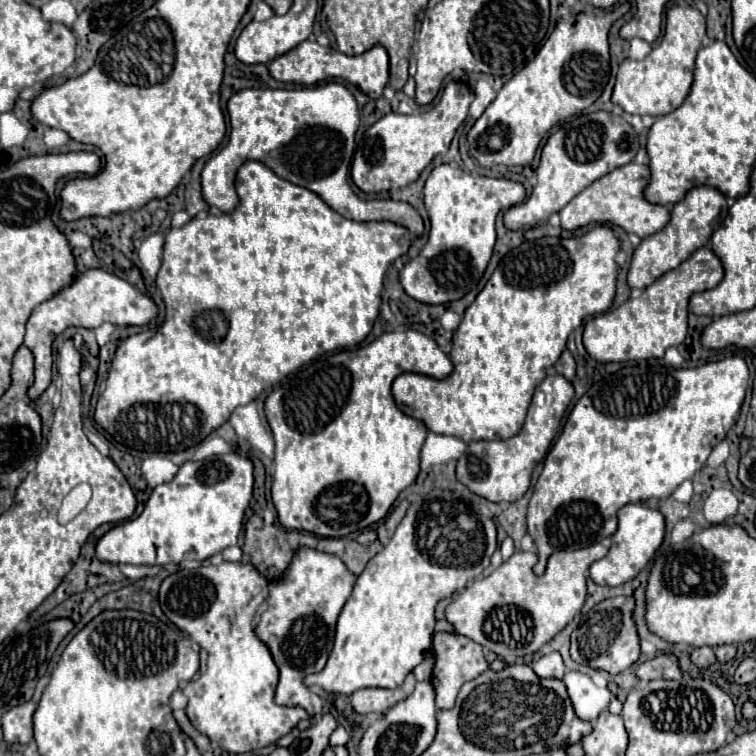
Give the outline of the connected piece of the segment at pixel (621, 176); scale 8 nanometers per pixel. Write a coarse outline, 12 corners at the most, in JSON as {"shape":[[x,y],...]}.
{"shape":[[627,163],[559,211],[561,227],[619,225],[641,239],[669,223],[647,165]]}

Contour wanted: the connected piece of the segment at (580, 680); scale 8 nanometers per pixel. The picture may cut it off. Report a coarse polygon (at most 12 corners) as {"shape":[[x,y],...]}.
{"shape":[[579,671],[563,683],[579,719],[593,723],[611,701],[607,687]]}

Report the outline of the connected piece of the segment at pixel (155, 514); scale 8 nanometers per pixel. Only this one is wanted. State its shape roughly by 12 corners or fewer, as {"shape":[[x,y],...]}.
{"shape":[[187,461],[105,563],[204,561],[237,543],[253,463]]}

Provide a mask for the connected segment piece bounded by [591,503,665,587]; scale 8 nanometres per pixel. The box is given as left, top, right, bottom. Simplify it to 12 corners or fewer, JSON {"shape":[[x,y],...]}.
{"shape":[[621,507],[609,553],[591,565],[597,585],[635,579],[665,539],[665,517]]}

